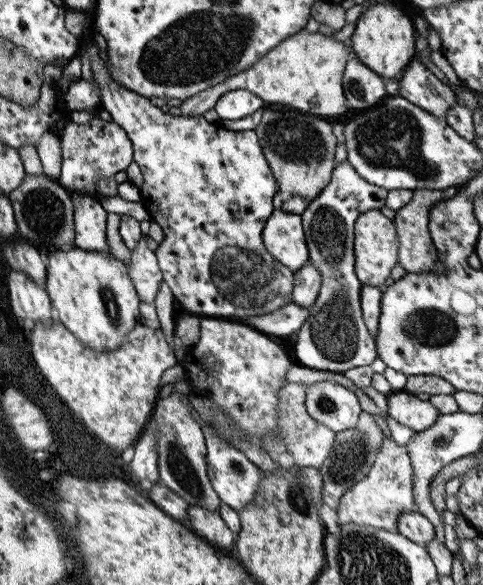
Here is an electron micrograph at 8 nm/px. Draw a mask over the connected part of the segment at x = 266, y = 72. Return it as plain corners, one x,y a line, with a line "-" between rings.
313,26
298,30
283,39
268,53
258,58
250,67
239,74
227,77
224,81
184,100
179,106
182,117
198,117
214,109
223,93
235,89
247,89
260,97
267,105
282,103
294,110
300,110
323,119
340,117
348,112
348,102
342,89
343,73
350,59
347,44
333,36
320,34

